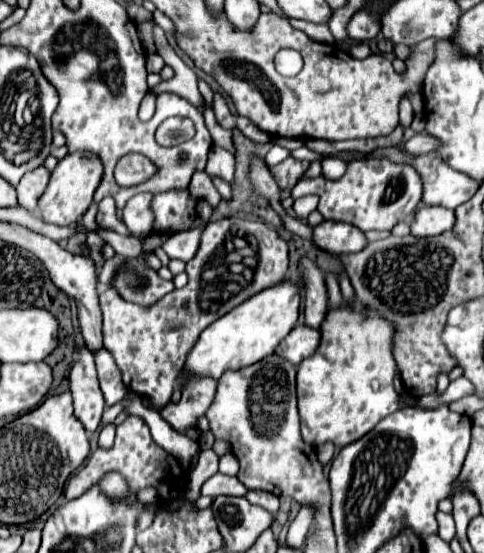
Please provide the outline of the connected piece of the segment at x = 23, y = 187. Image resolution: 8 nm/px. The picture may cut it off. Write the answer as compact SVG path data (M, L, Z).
M40 166L28 174L24 174L24 178L20 180L20 184L16 186L16 192L18 192L18 204L30 212L36 210L36 204L38 204L38 198L42 196L42 192L46 190L48 186L48 178L50 178L50 172Z

